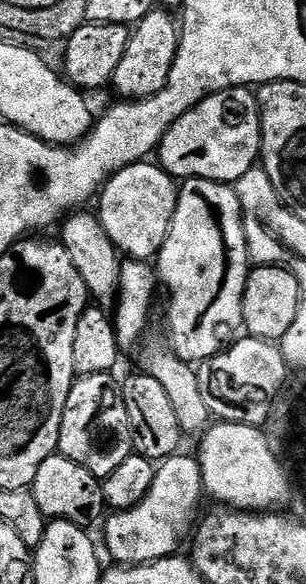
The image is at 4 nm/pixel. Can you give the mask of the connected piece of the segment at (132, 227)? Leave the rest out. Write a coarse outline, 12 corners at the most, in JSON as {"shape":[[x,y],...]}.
{"shape":[[157,162],[121,168],[99,219],[122,257],[160,254],[178,181]]}

